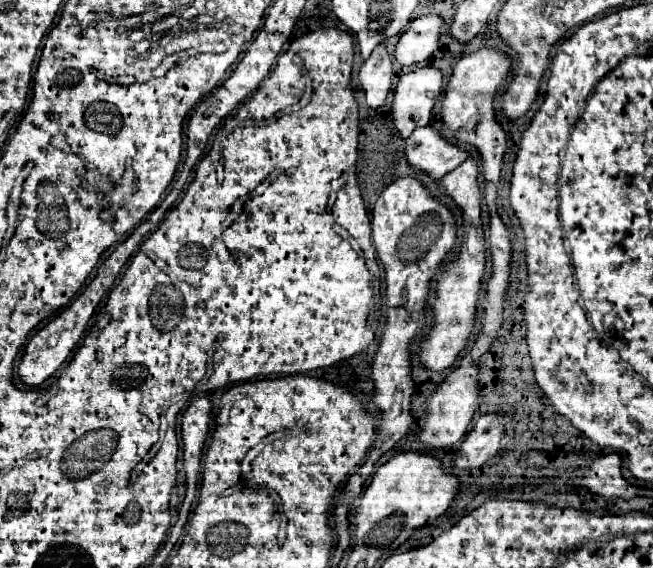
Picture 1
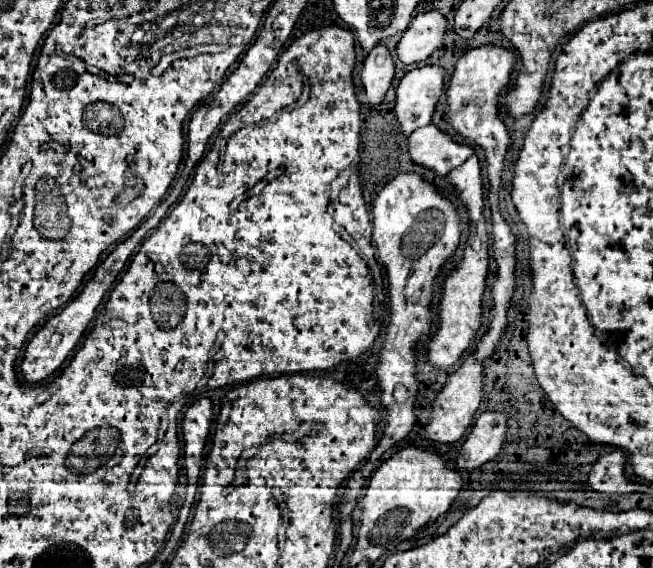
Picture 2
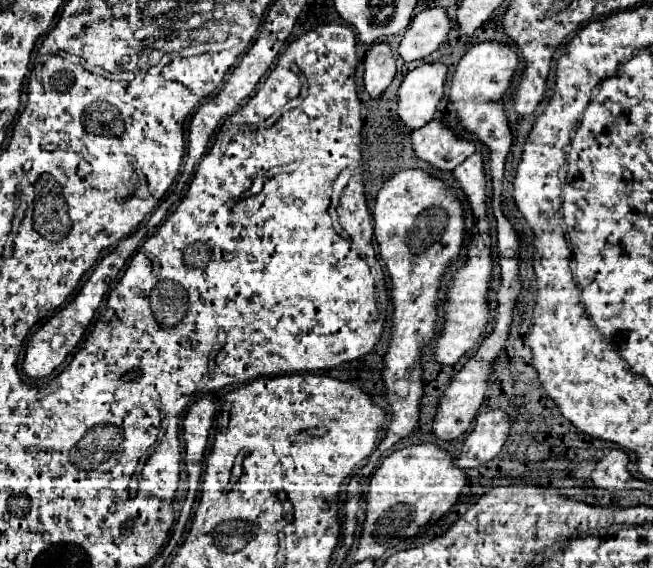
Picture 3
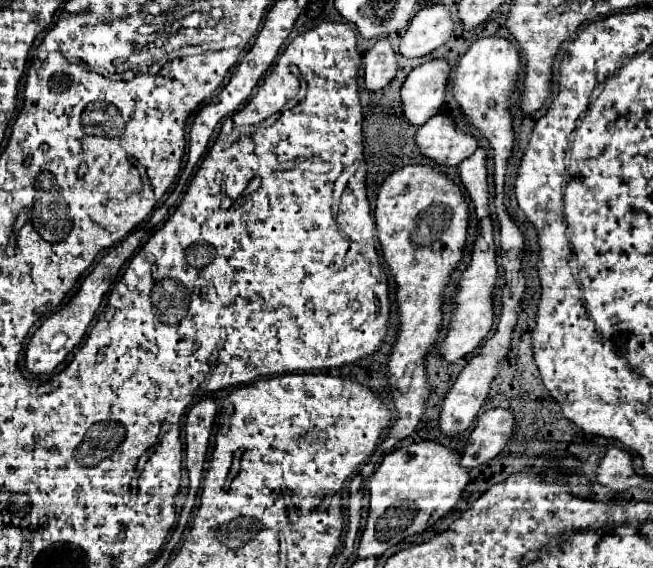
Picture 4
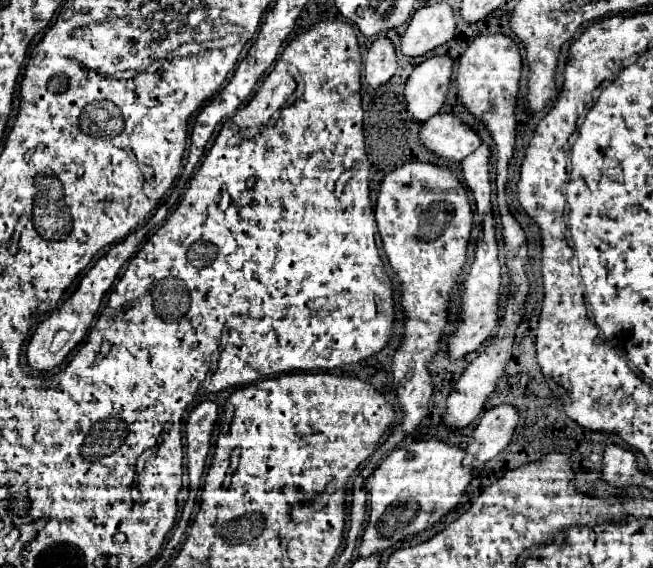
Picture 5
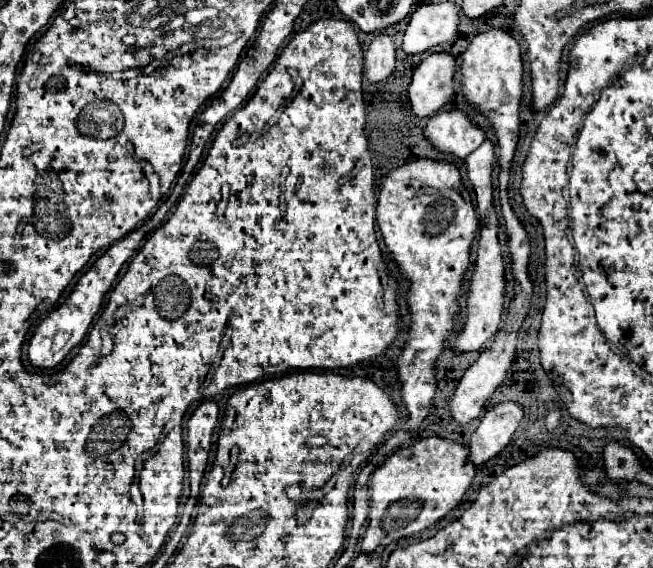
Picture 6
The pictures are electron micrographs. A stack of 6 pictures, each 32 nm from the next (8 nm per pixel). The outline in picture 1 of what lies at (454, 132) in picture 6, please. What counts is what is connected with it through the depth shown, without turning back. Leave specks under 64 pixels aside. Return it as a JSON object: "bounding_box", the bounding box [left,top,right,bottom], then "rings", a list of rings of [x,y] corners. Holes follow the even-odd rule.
{"bounding_box":[406,126,470,180],"rings":[[[434,126],[416,128],[406,140],[408,162],[434,180],[444,178],[450,170],[460,166],[470,154],[448,142]]]}

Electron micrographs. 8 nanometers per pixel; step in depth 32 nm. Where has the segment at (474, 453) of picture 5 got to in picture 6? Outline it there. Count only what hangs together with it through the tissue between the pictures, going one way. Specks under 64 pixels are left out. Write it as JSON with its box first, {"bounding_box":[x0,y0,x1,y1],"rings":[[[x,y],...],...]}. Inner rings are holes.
{"bounding_box":[468,402,524,466],"rings":[[[502,402],[488,410],[468,442],[468,462],[480,466],[494,458],[498,452],[502,452],[518,430],[522,418],[524,408],[518,402]]]}

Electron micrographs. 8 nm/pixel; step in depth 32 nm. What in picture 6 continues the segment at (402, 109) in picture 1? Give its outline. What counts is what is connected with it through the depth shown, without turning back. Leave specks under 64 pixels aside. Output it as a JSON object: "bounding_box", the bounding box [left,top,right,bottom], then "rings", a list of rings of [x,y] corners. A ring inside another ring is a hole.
{"bounding_box":[408,52,456,118],"rings":[[[434,52],[426,60],[420,62],[408,86],[408,98],[416,116],[420,118],[432,116],[440,106],[450,102],[454,94],[454,74],[456,74],[456,58],[450,52]]]}

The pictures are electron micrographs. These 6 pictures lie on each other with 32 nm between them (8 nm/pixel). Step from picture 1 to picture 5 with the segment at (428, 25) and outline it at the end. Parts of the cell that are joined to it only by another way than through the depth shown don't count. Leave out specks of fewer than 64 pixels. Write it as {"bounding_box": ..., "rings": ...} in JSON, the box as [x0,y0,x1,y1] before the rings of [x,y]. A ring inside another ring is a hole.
{"bounding_box":[400,4,456,56],"rings":[[[430,4],[414,12],[400,50],[406,56],[422,56],[456,36],[456,12],[450,4]]]}

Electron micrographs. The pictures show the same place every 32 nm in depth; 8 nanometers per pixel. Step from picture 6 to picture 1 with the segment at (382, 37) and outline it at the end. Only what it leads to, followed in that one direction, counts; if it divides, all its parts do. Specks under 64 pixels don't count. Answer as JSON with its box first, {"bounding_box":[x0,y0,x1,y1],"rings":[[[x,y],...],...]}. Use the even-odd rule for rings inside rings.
{"bounding_box":[360,44,394,110],"rings":[[[380,44],[360,68],[360,84],[366,92],[366,104],[376,110],[384,104],[394,78],[392,58],[384,44]]]}

